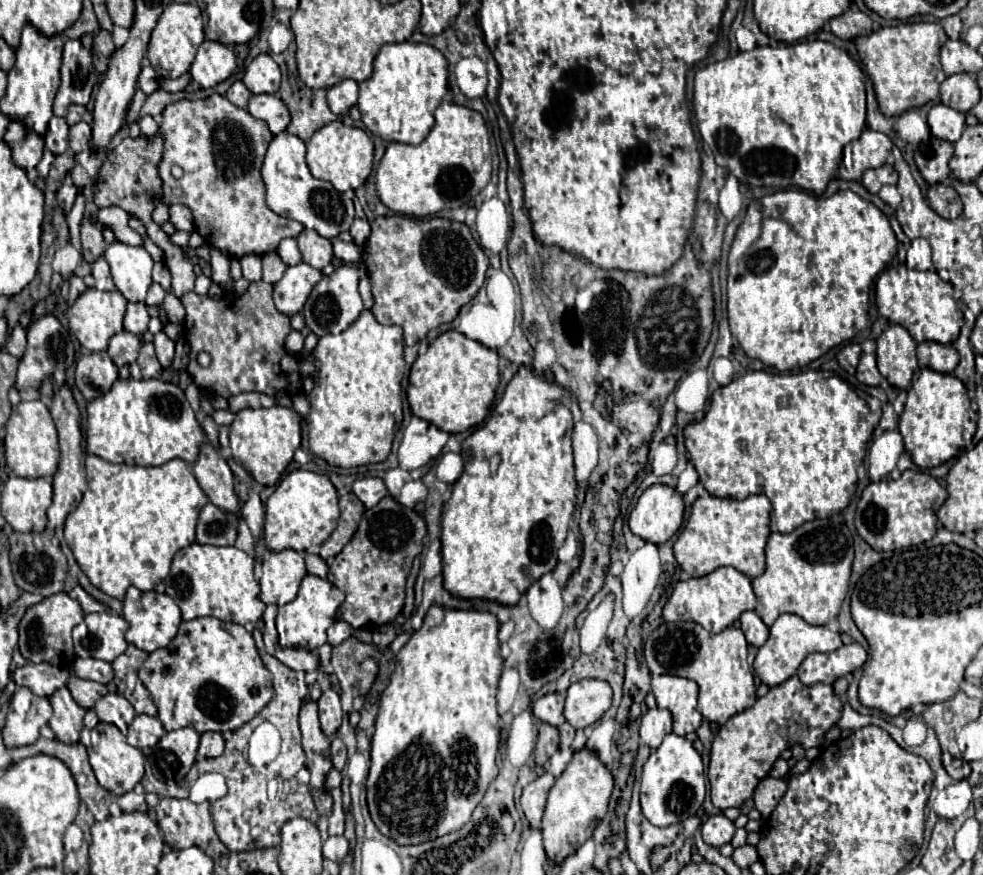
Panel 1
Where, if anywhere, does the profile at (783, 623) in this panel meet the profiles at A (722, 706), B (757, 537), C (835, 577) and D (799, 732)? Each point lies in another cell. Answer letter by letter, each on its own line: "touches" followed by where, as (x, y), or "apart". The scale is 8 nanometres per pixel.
A: touches (753, 672)
B: apart
C: touches (800, 616)
D: touches (782, 681)

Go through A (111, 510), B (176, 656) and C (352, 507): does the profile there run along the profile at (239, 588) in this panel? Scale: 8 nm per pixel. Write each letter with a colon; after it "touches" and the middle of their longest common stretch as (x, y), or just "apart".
A: touches (173, 558)
B: touches (218, 618)
C: apart

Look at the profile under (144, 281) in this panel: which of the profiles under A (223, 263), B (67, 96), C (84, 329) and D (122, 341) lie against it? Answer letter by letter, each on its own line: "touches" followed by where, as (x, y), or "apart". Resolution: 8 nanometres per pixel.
A: apart
B: apart
C: touches (122, 294)
D: apart

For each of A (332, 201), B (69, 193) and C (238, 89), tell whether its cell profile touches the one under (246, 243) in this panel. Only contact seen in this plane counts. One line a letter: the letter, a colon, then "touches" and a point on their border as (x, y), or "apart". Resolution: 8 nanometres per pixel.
A: touches (265, 191)
B: apart
C: touches (233, 103)

